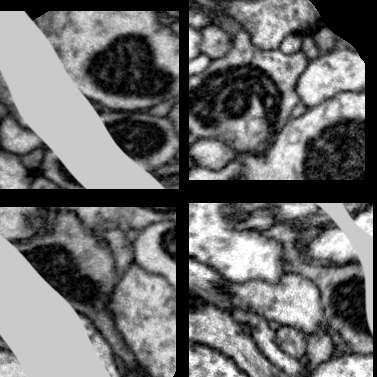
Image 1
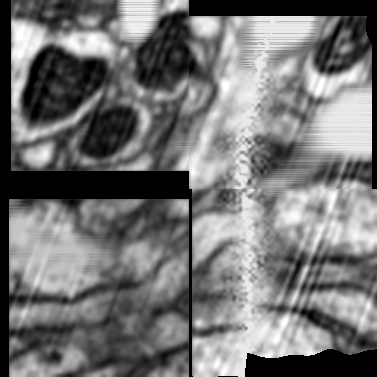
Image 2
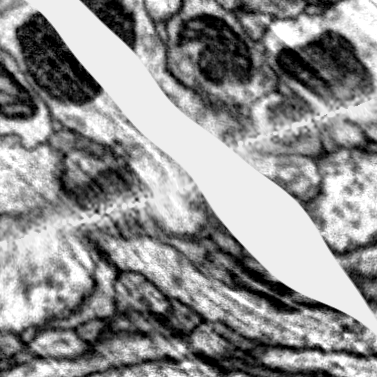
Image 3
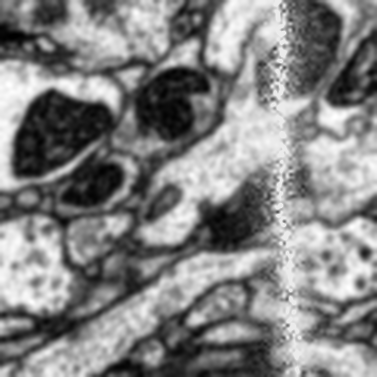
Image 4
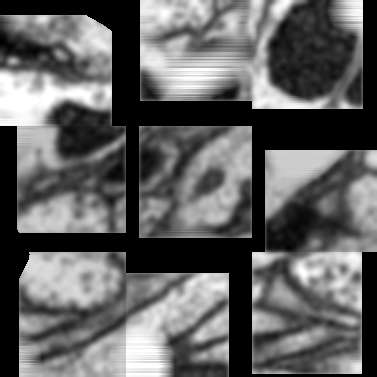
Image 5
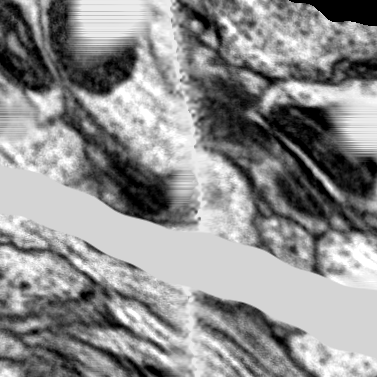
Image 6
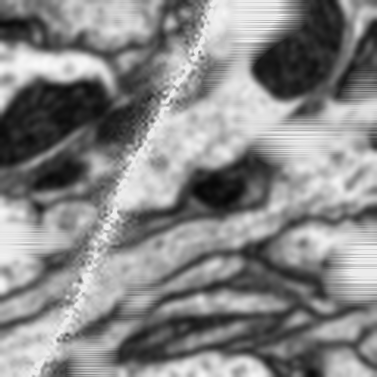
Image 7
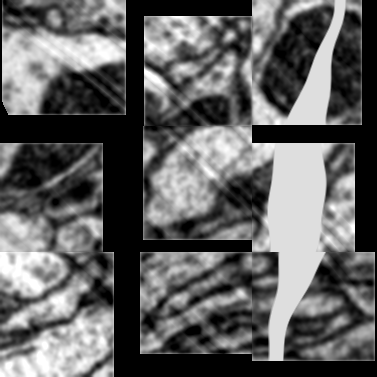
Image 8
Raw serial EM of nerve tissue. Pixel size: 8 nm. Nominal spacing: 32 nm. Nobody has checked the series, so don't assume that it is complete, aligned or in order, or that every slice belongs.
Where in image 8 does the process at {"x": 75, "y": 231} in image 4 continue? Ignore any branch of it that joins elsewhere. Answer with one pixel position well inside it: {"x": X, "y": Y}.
{"x": 76, "y": 238}

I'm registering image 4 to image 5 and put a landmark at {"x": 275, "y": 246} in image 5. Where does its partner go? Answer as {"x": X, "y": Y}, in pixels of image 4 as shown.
{"x": 231, "y": 227}

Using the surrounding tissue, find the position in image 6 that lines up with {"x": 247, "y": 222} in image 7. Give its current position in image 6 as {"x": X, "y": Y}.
{"x": 106, "y": 264}

